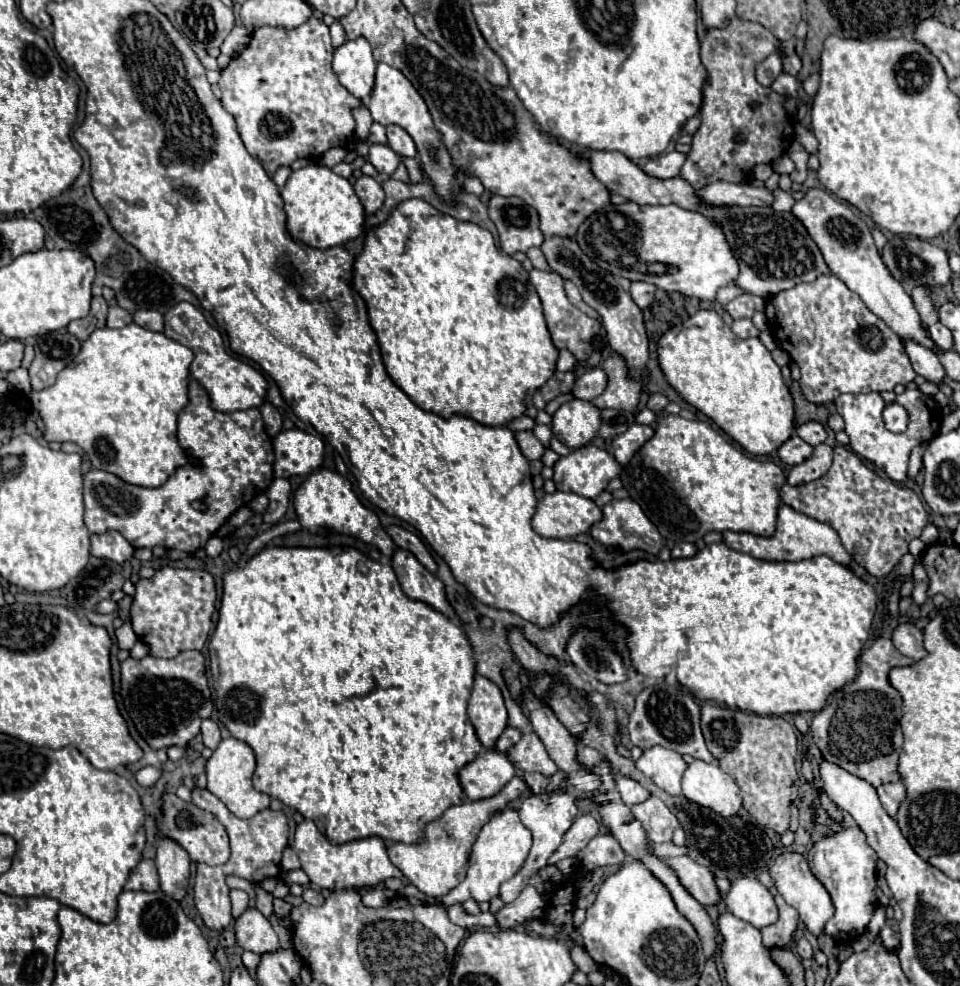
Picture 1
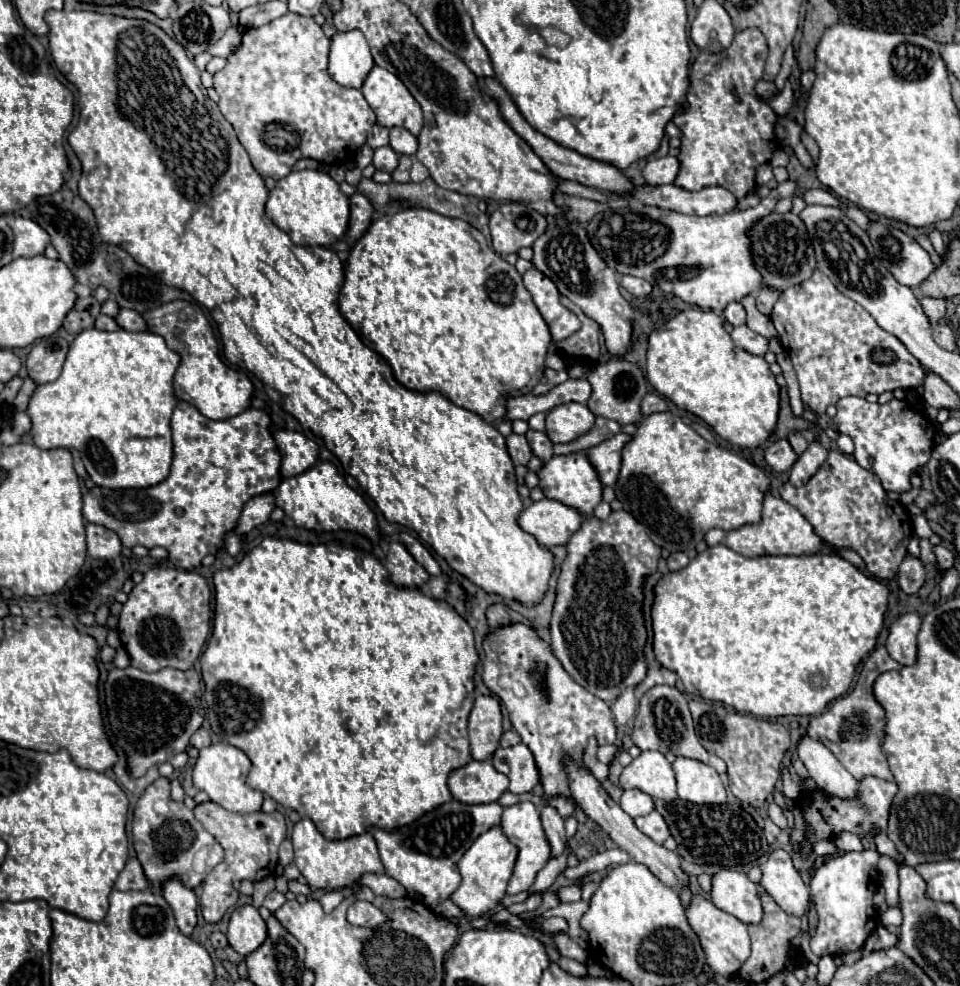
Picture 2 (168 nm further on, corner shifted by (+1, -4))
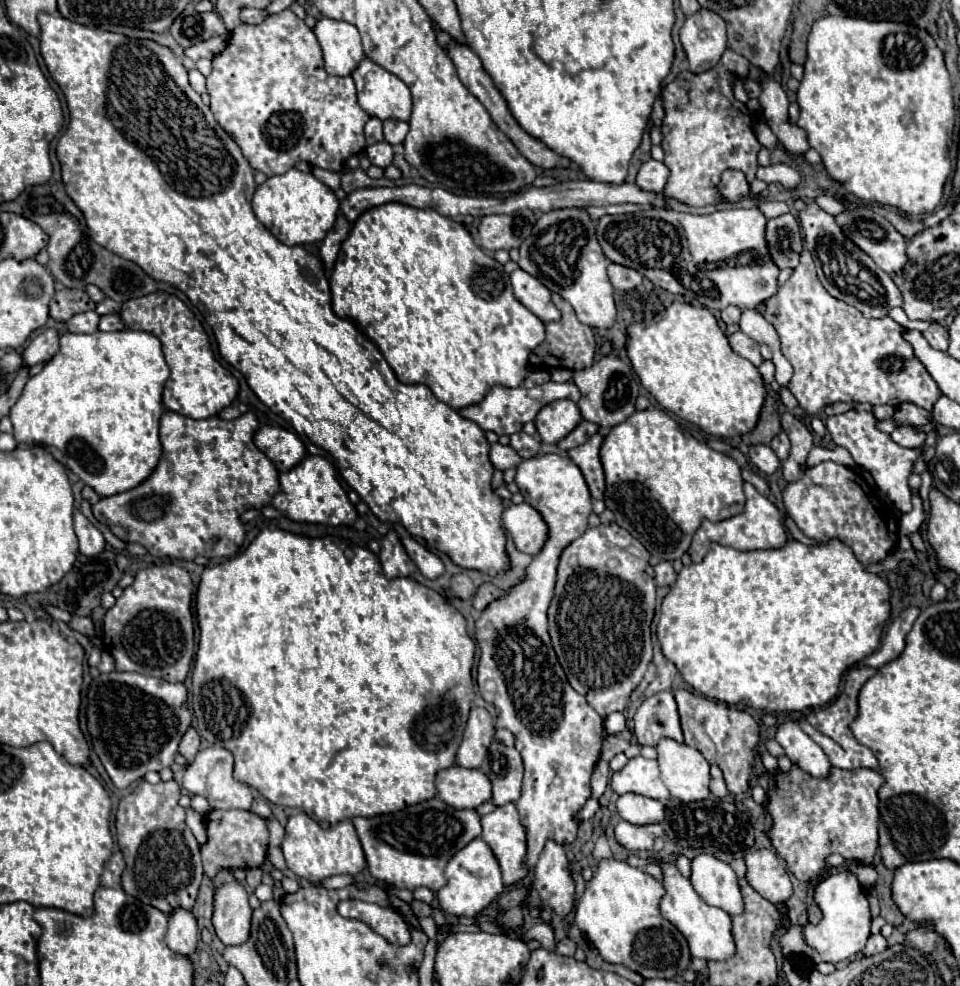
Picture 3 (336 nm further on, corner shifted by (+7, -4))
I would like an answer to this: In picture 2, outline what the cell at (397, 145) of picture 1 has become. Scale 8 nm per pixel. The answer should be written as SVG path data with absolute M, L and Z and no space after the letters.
M393 127L391 129L391 143L389 143L399 155L415 155L417 151L417 137L409 133L403 127Z

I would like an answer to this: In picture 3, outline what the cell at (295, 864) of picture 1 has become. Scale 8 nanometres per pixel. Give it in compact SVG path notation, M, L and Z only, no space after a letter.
M269 817L269 833L271 833L269 845L281 847L281 843L283 843L283 837L285 837L285 831L283 831L283 827L279 825L279 821L277 821L275 817Z

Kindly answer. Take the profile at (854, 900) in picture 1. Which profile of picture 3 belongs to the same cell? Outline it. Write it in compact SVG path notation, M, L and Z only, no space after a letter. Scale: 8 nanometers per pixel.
M839 871L833 875L827 875L815 885L813 891L813 901L821 909L823 919L819 925L805 925L803 927L803 937L809 947L813 947L821 961L837 963L843 959L855 957L863 947L869 937L869 927L871 927L871 915L869 915L869 903L865 897L865 891L861 883L857 881L855 873L851 871Z

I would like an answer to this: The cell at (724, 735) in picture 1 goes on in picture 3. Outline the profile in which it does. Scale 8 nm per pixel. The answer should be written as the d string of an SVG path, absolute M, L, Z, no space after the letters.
M685 689L675 691L675 701L679 705L685 743L697 749L709 763L717 763L721 767L729 793L733 795L749 793L751 781L755 777L757 745L761 743L761 729L757 721L747 711L721 705L717 701L711 701Z

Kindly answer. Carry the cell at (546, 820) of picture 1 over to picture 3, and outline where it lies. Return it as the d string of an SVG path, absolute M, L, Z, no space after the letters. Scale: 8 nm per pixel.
M507 803L497 807L493 813L481 817L483 833L481 837L493 849L505 887L517 885L521 879L529 875L527 865L527 833L521 825L515 803Z

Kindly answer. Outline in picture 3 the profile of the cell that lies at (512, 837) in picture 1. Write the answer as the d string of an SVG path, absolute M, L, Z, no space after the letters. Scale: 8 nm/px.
M475 837L469 845L465 845L461 851L453 855L453 859L445 867L445 877L447 885L437 893L439 907L441 911L457 917L475 917L487 905L491 905L491 901L505 889L497 857L481 837Z

